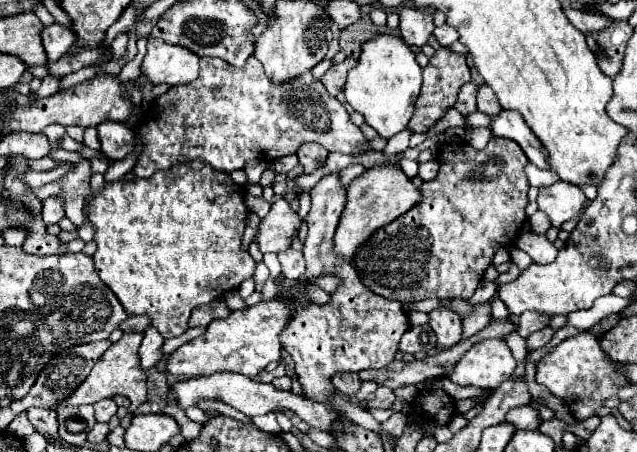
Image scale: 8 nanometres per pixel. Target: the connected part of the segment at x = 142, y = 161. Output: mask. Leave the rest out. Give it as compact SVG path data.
M253 55L243 67L231 67L223 59L203 57L201 71L195 81L187 85L175 85L153 101L153 107L145 113L141 121L141 137L145 149L137 159L137 165L133 167L133 173L137 177L151 177L159 169L169 169L175 163L191 159L203 159L217 171L231 173L235 169L243 169L245 163L253 159L275 161L277 157L291 155L299 149L301 143L307 141L315 141L327 151L353 155L353 151L359 151L361 145L367 141L361 129L349 119L345 107L333 95L329 95L323 83L313 79L311 73L305 73L289 83L283 83L281 87L275 87L265 77L261 63Z

